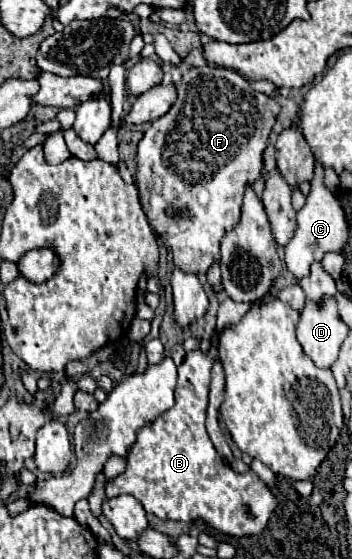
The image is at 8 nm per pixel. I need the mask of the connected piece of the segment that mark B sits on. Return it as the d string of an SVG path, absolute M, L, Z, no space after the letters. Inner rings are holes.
M211 347L209 353L191 351L185 355L175 387L175 407L165 411L155 423L141 429L137 435L137 441L133 449L126 457L127 469L117 479L109 481L105 491L107 497L117 497L121 494L133 495L149 513L157 513L159 519L175 519L183 523L191 521L203 521L211 525L213 529L225 533L225 535L257 535L265 529L277 501L269 487L265 487L259 477L253 471L247 471L243 475L235 473L227 461L215 451L207 431L205 431L205 413L207 413L207 395L209 395L209 383L211 383L211 365L217 359L217 349Z

